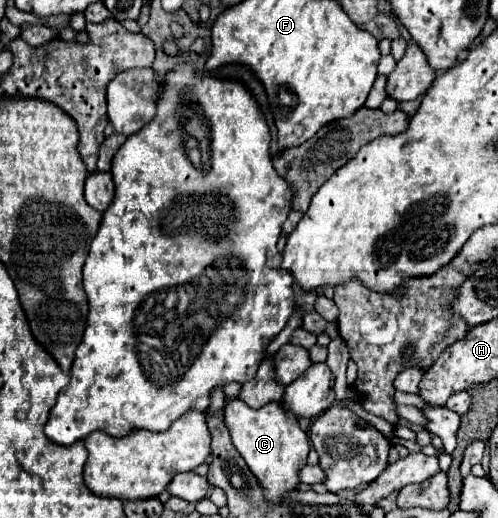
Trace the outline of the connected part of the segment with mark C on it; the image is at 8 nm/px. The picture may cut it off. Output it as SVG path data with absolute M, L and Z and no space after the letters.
M232 398L224 406L224 422L230 430L232 444L238 448L252 474L264 486L266 500L278 502L288 490L296 488L298 470L306 464L310 444L306 432L298 424L298 418L290 418L290 414L282 410L282 400L262 406L262 410L250 410L246 402Z

